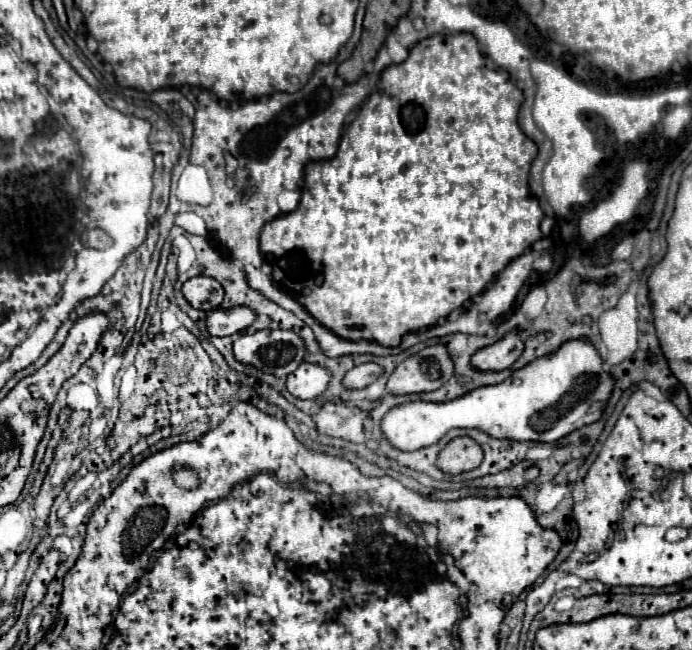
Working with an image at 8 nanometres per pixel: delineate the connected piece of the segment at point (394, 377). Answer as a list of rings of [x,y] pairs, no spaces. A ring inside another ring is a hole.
[[[431,345],[407,357],[391,373],[387,389],[393,395],[425,393],[445,385],[453,375],[453,361],[443,345]]]

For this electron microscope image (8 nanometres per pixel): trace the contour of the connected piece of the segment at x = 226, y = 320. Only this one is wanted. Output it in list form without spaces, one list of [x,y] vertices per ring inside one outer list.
[[[245,307],[213,309],[207,313],[207,331],[209,335],[217,335],[217,337],[235,335],[247,329],[253,321],[255,321],[255,313]]]

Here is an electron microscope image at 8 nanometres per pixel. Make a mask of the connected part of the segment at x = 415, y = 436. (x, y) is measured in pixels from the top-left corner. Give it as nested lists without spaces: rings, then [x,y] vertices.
[[[587,339],[563,343],[555,353],[515,371],[509,379],[491,387],[477,387],[471,393],[447,403],[405,403],[393,407],[381,419],[383,437],[401,451],[415,451],[435,445],[455,427],[481,429],[497,439],[553,443],[583,425],[599,421],[615,381],[603,371],[597,349]]]

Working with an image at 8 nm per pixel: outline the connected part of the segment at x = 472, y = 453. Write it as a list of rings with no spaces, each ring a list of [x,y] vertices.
[[[457,437],[449,441],[437,457],[437,467],[443,473],[459,475],[479,467],[483,461],[483,449],[471,437]]]

